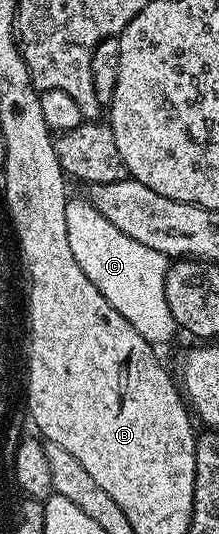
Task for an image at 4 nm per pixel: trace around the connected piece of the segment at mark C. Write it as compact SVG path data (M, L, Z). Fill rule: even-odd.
M68 198L65 209L65 229L69 229L73 257L81 265L85 277L97 285L99 292L145 337L152 345L160 345L167 335L176 334L175 318L167 311L165 297L165 277L169 266L168 256L159 255L157 249L143 247L141 241L133 241L133 237L125 237L86 198Z

